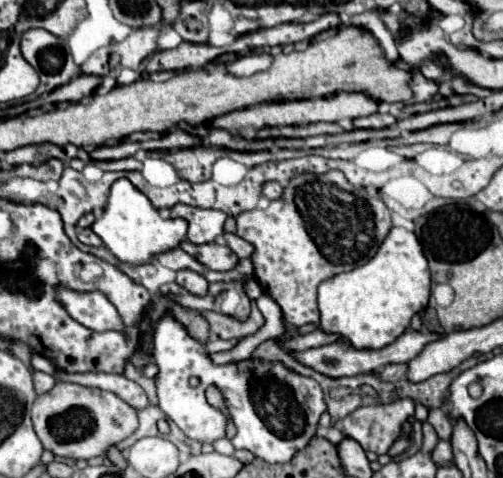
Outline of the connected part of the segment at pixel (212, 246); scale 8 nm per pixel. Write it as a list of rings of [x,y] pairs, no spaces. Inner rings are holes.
[[[183,240],[179,248],[183,248],[193,258],[197,258],[209,270],[219,270],[219,272],[233,270],[237,266],[237,262],[239,262],[239,258],[233,254],[233,250],[229,246],[219,246],[215,242],[193,244],[189,240]]]

